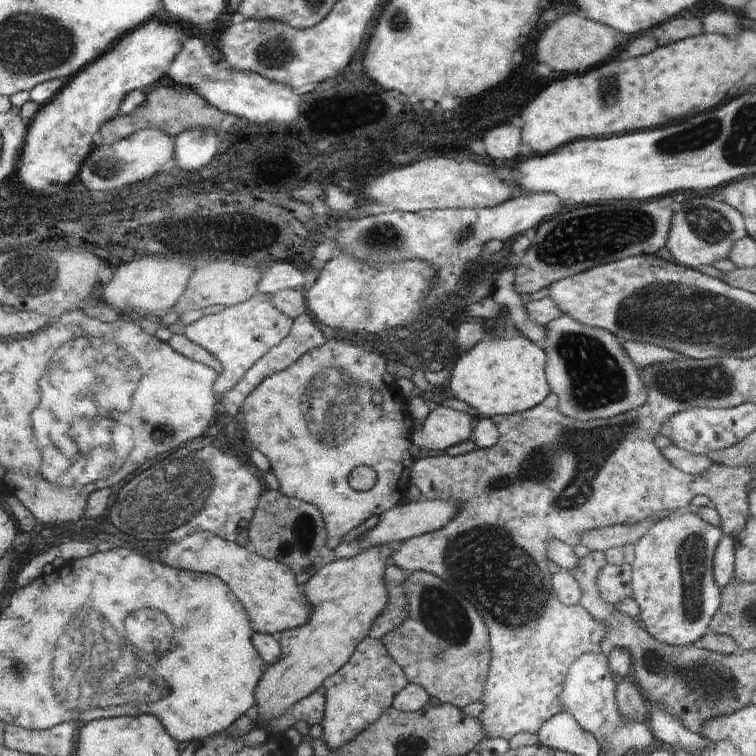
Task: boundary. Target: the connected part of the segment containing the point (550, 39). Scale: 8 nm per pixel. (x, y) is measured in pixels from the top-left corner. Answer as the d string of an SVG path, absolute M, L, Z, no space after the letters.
M566 14L562 16L560 20L552 22L544 32L542 36L538 38L536 42L536 60L539 64L545 64L550 66L554 72L568 72L568 74L582 74L586 70L590 70L592 66L598 66L598 64L590 64L590 62L600 62L610 50L614 48L614 34L608 26L604 24L598 24L590 18L582 18L578 14Z

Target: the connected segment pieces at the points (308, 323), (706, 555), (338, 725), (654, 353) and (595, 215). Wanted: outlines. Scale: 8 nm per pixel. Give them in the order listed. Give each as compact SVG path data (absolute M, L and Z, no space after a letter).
M306 308L305 312L302 312L300 316L294 319L293 330L289 333L289 336L286 336L286 339L282 340L282 343L277 343L276 346L270 348L270 351L266 351L265 356L262 356L262 359L258 360L258 363L254 364L254 366L246 372L241 382L238 383L236 387L233 387L230 392L225 393L222 399L222 407L224 406L226 416L230 416L230 414L234 414L235 416L244 400L262 384L264 378L268 378L268 376L272 376L272 374L276 374L276 372L286 370L286 368L296 362L300 356L304 356L308 350L314 350L314 348L318 348L318 346L322 346L322 344L326 342L328 342L328 339L323 336L318 326L316 326L312 312Z
M683 510L670 513L658 520L650 530L635 543L633 568L633 598L639 607L639 620L650 636L668 645L694 644L709 631L710 620L718 612L722 590L714 579L713 557L723 532L704 522L697 514Z
M369 635L358 644L353 657L323 684L326 690L325 718L322 720L322 742L331 753L342 750L373 724L386 708L392 707L396 697L407 687L405 670L389 656L380 639Z
M623 340L622 348L626 352L626 356L634 361L640 371L646 366L670 362L670 360L680 356L674 350L656 346L656 344L648 344L648 342L636 342L636 340Z
M672 195L646 202L620 200L636 204L606 204L606 206L580 206L562 212L537 229L530 247L520 264L514 268L514 286L519 295L535 293L560 280L576 276L592 266L614 262L628 256L655 255L669 239L670 220L674 216Z

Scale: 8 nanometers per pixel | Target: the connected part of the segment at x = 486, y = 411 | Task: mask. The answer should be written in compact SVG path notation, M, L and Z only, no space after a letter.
M487 336L456 362L445 389L453 398L476 408L484 416L501 416L531 410L552 392L546 373L546 350L525 337Z

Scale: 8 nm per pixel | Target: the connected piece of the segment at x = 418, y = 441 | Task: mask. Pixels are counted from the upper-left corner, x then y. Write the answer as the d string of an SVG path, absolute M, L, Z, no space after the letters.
M441 404L422 422L412 414L410 420L420 423L412 432L412 441L423 452L442 452L472 438L472 418Z

